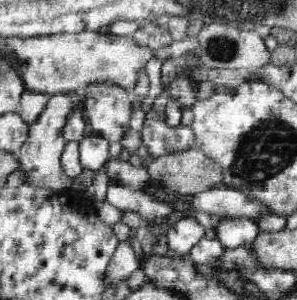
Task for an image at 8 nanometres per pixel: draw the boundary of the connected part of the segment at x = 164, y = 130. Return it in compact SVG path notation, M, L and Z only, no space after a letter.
M153 110L146 114L140 133L142 144L156 158L165 153L192 148L195 140L191 126L180 123L171 127L166 123L164 113Z

